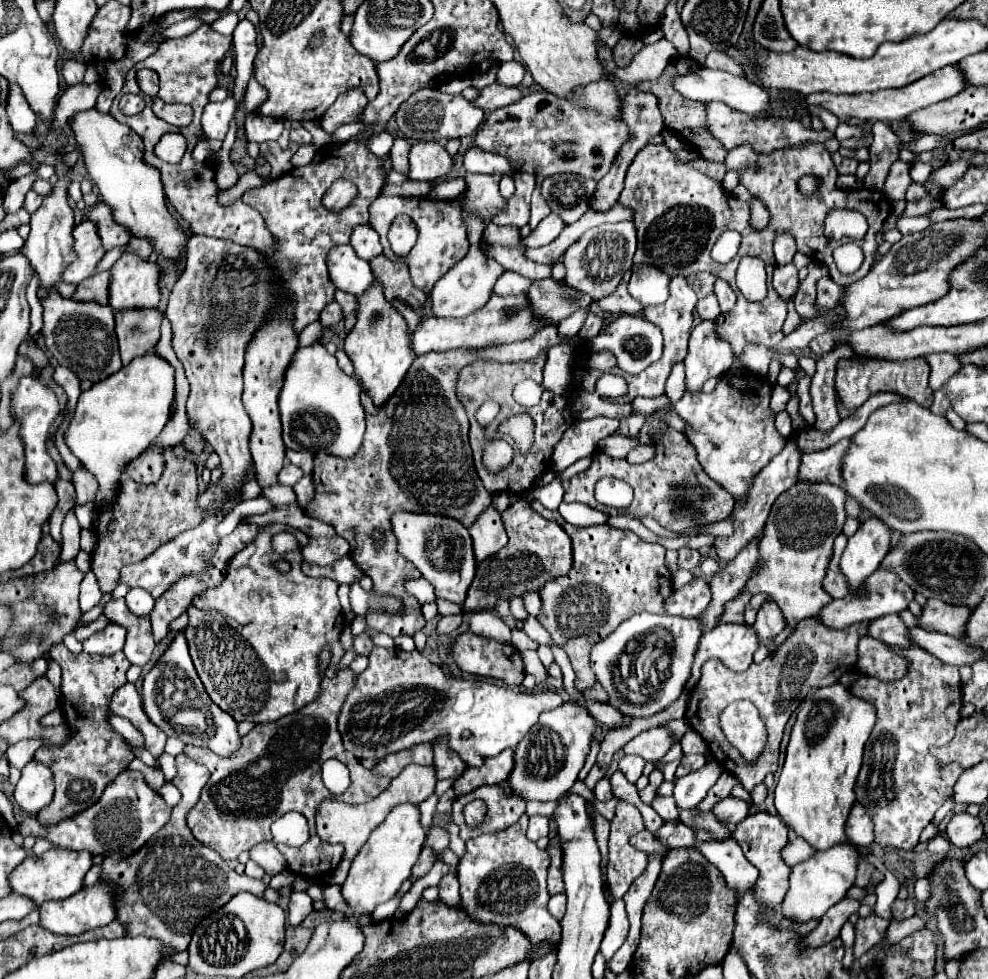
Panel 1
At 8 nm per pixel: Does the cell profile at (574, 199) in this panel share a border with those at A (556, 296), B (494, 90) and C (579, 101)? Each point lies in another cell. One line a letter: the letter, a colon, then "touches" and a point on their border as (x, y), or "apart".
A: apart
B: apart
C: touches (574, 173)

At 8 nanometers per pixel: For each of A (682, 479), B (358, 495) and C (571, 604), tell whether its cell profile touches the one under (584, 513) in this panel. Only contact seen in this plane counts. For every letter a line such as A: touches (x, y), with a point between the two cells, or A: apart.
A: touches (587, 505)
B: apart
C: touches (575, 524)

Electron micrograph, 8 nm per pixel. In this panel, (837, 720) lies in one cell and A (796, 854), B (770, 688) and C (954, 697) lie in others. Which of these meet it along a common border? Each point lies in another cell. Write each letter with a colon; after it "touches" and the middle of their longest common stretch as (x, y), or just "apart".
A: touches (807, 842)
B: touches (818, 687)
C: touches (867, 739)

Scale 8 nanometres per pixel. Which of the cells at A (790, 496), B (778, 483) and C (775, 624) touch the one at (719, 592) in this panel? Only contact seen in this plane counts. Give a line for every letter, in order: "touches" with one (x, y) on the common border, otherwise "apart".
A: touches (745, 581)
B: touches (741, 550)
C: apart

